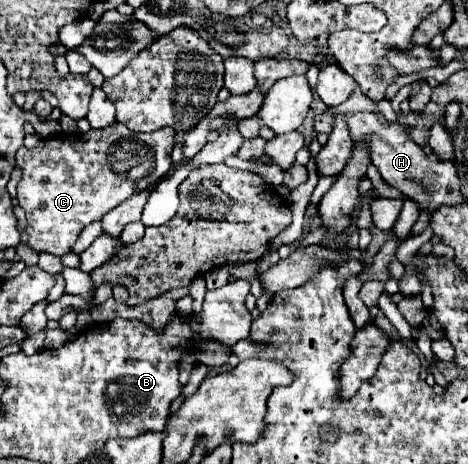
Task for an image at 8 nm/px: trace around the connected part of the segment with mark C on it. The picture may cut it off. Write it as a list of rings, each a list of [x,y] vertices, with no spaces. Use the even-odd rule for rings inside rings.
[[[115,122],[105,130],[49,136],[33,148],[19,148],[17,166],[23,170],[23,178],[17,186],[17,198],[27,214],[27,246],[55,256],[71,252],[87,224],[101,220],[109,210],[169,174],[173,138],[173,130],[133,134]]]

